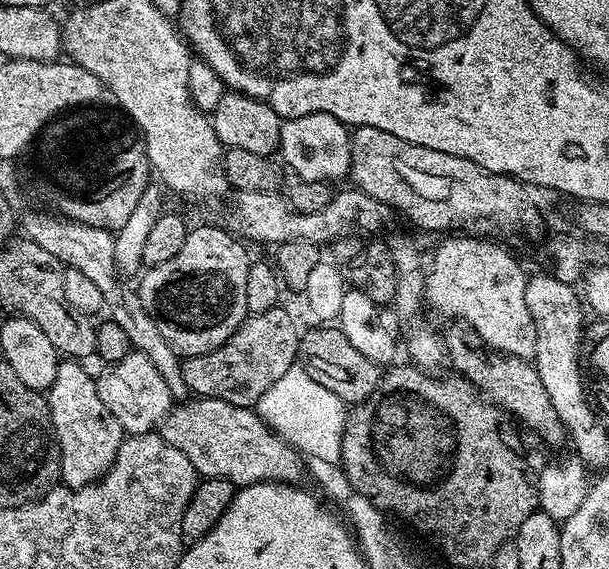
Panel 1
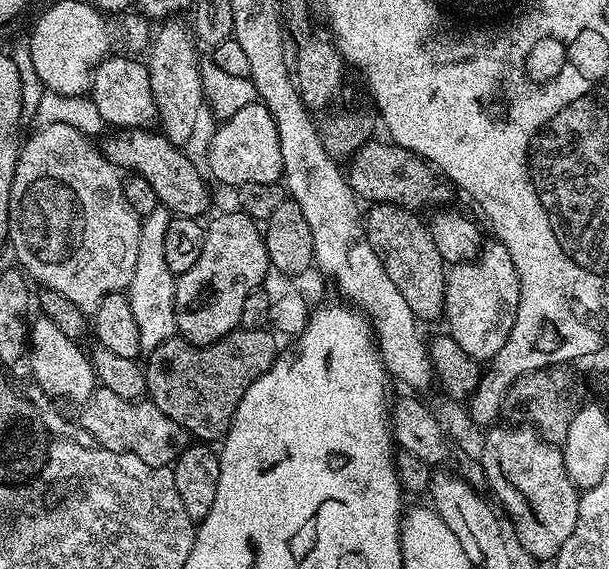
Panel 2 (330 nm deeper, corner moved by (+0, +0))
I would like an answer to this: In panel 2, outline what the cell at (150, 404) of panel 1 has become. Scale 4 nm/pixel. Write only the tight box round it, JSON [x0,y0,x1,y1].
[126,206,176,353]

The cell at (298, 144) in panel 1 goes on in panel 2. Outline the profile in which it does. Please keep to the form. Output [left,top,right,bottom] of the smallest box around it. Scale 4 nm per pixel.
[207,102,283,186]

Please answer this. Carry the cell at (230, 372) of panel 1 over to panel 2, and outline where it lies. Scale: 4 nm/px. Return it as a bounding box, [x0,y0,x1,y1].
[146,327,278,442]

